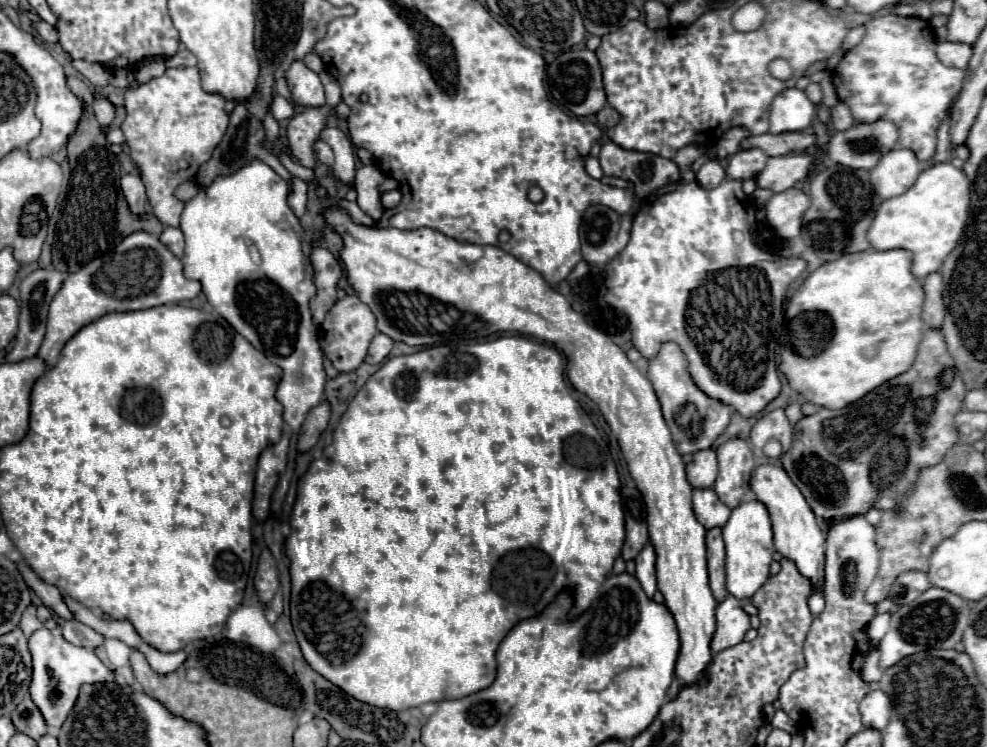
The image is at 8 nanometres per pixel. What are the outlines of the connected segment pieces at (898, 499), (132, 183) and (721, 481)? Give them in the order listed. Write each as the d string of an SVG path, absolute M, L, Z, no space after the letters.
M928 329L918 347L916 361L906 373L886 381L876 391L840 411L820 409L810 417L802 417L794 427L796 433L792 447L780 457L780 463L804 495L812 513L824 523L838 523L854 515L866 515L870 509L904 511L920 471L938 465L948 449L958 443L954 417L962 409L962 397L966 391L968 389L954 367L942 333Z
M136 173L122 177L122 193L126 197L130 211L134 215L142 215L146 209L146 193L144 193L142 179Z
M734 437L724 441L718 447L718 477L714 483L714 491L726 505L738 507L744 493L750 489L750 477L756 467L754 453L750 449L750 441L742 437Z

